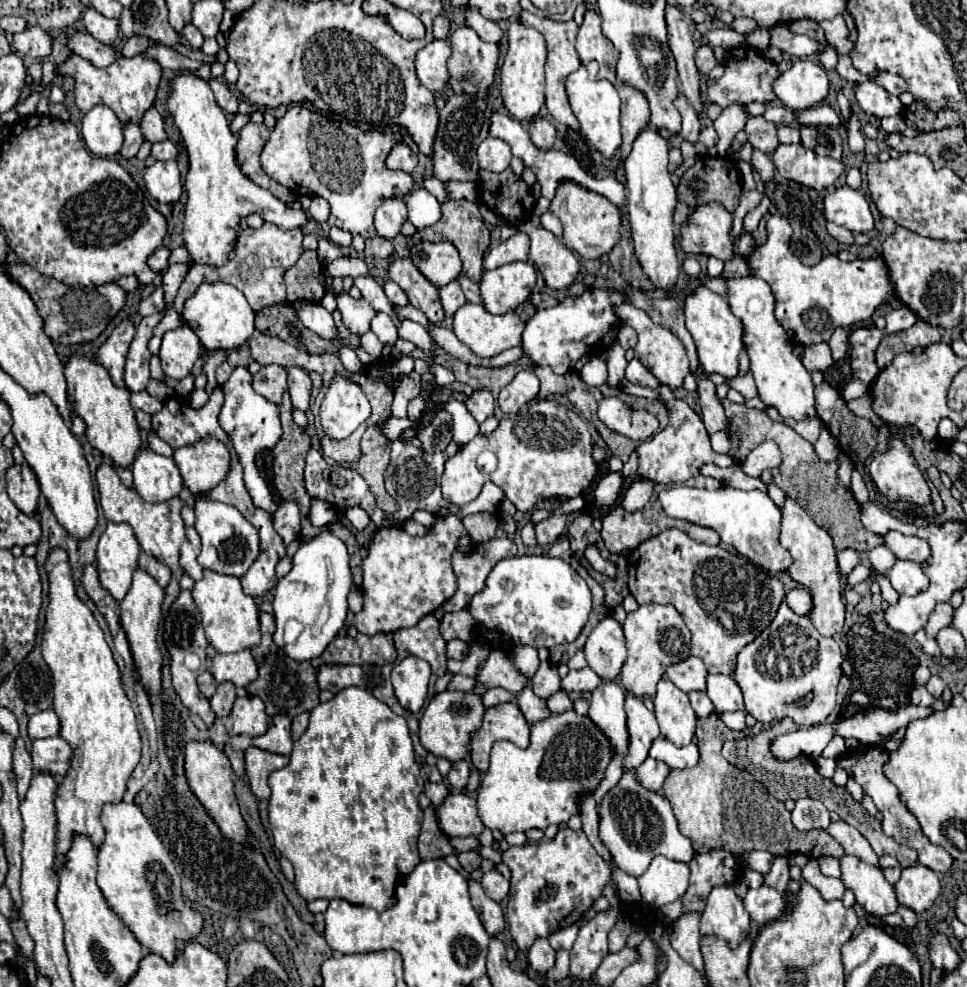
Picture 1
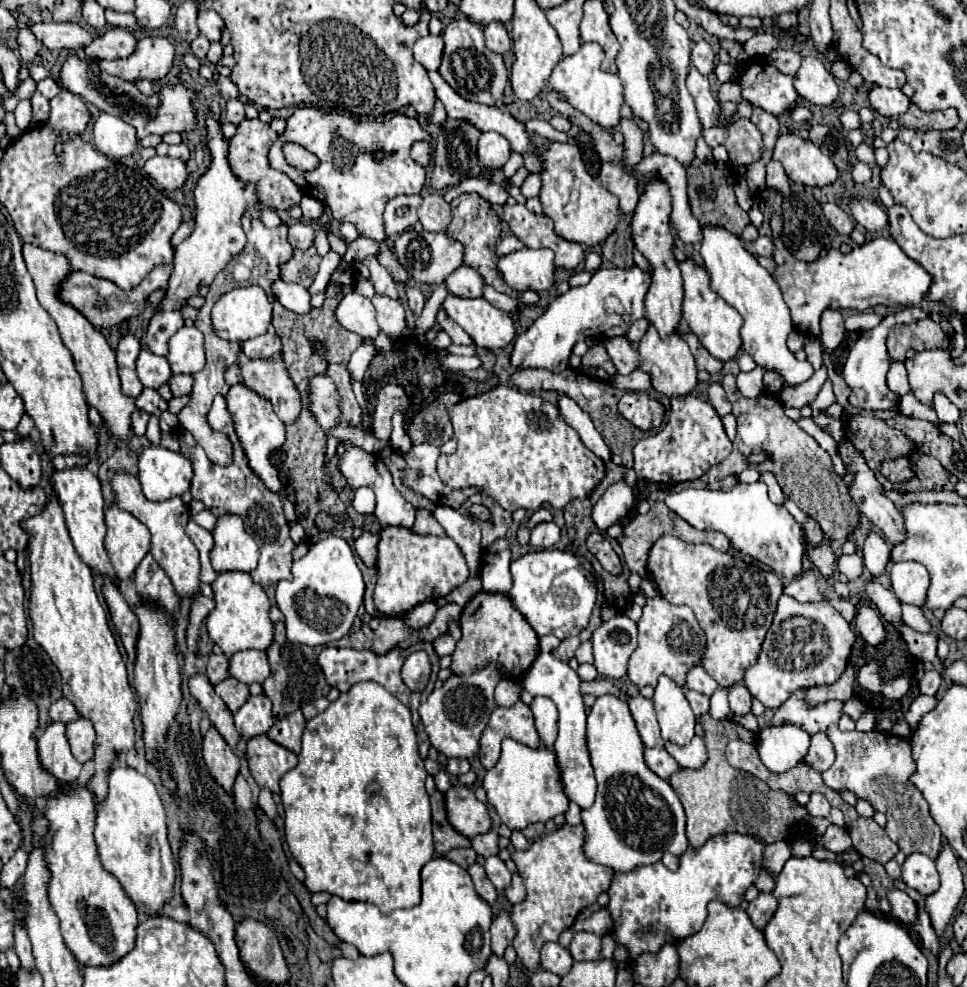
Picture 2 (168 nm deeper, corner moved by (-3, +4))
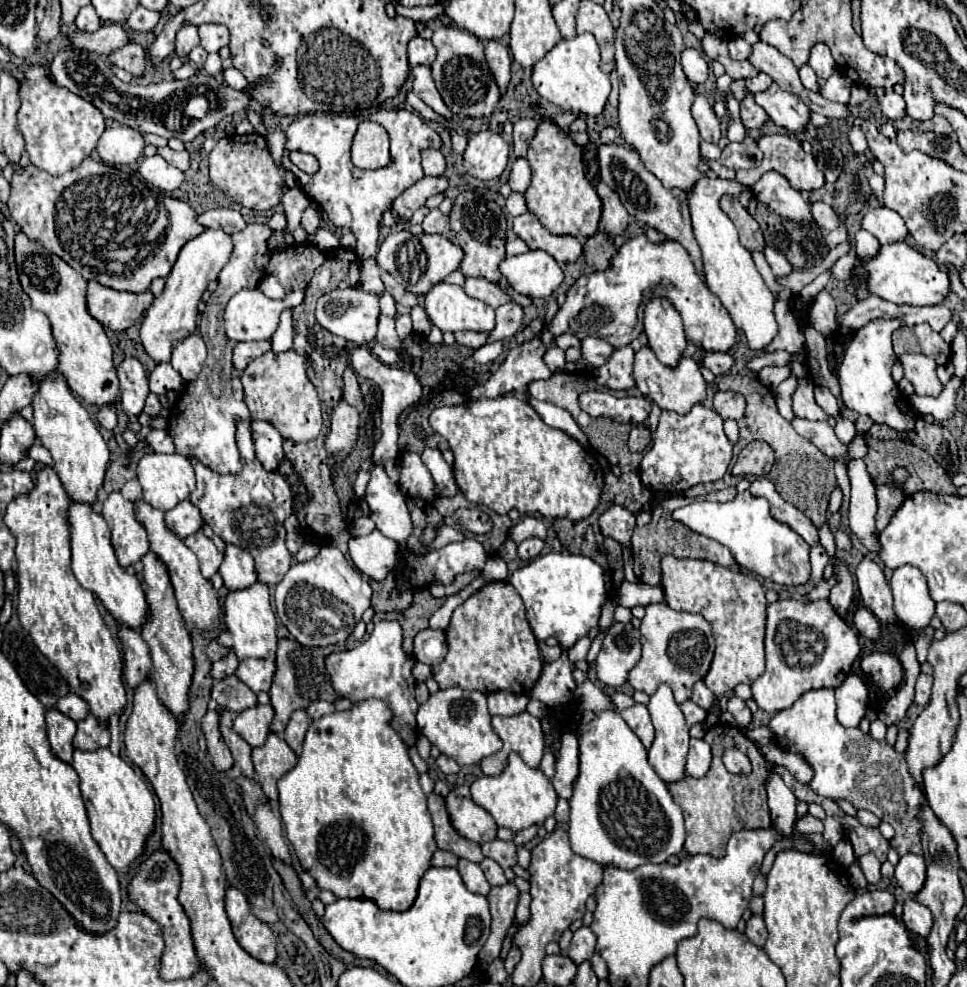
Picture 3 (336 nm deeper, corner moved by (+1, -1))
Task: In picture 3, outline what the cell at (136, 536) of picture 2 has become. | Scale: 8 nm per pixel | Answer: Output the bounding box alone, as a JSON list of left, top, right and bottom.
[102,493,148,569]

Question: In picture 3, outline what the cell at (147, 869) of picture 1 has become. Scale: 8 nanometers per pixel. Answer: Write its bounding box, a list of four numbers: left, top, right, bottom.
[72,747,156,873]

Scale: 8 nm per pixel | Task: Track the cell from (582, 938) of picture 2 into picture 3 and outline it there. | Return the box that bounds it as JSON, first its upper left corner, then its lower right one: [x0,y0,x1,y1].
[566,927,596,965]

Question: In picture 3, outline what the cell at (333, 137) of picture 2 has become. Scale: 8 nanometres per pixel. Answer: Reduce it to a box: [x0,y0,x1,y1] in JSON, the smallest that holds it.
[282,109,440,259]

